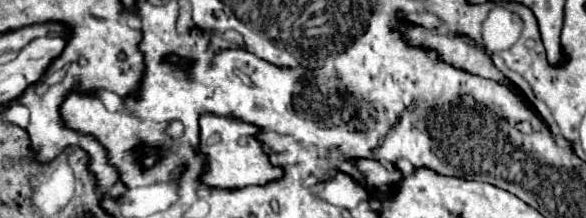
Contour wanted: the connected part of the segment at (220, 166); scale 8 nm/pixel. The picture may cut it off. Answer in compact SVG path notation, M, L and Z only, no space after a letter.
M201 115L199 117L199 153L205 155L203 171L199 181L213 189L243 189L249 185L267 185L281 179L285 173L281 167L271 165L269 155L263 151L263 143L257 139L261 129L253 123L239 119L219 117L219 115Z

